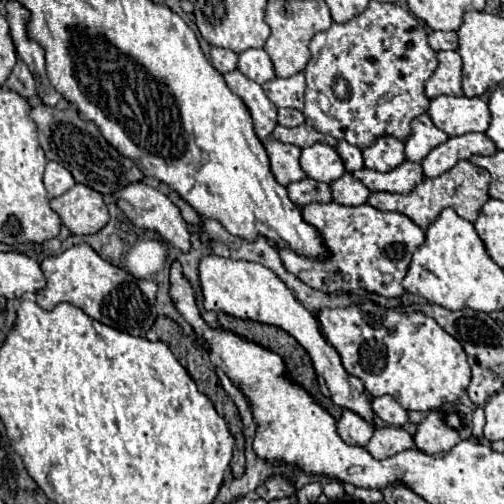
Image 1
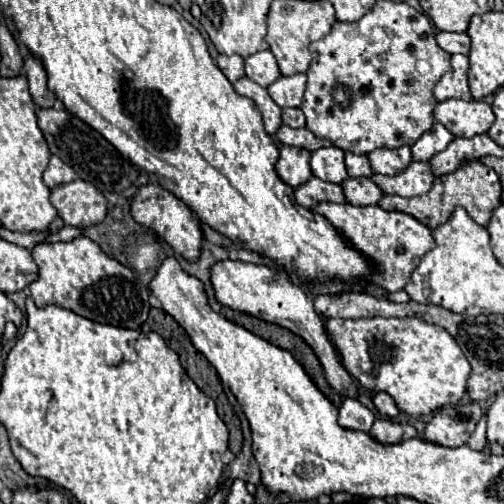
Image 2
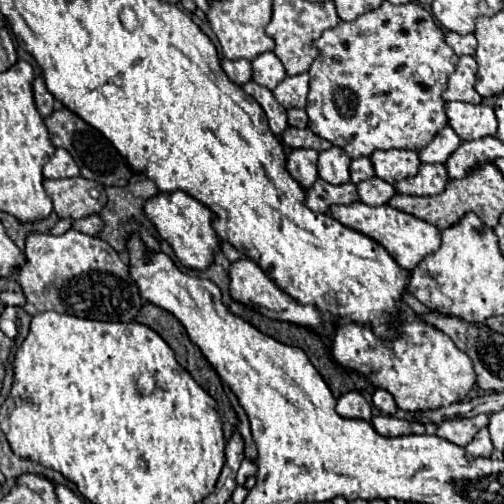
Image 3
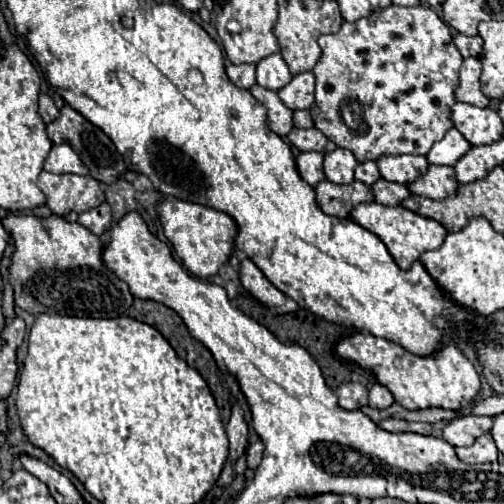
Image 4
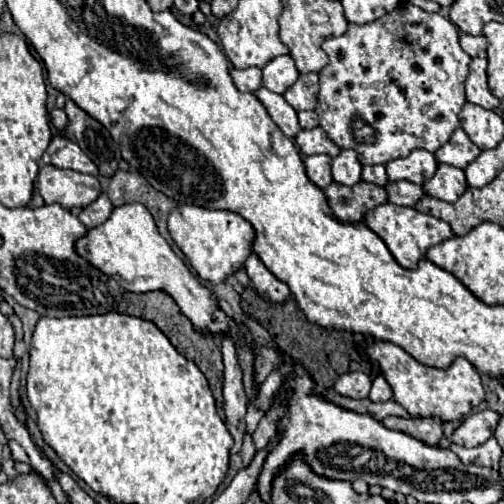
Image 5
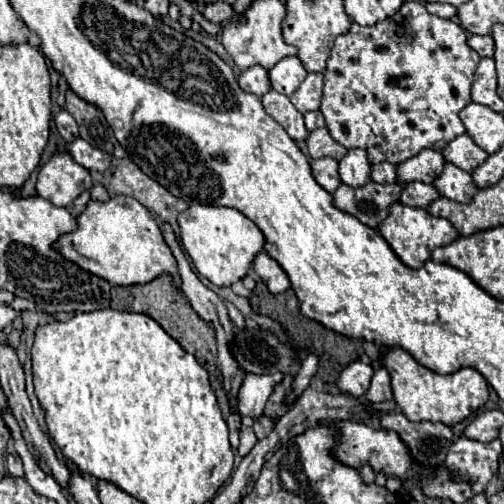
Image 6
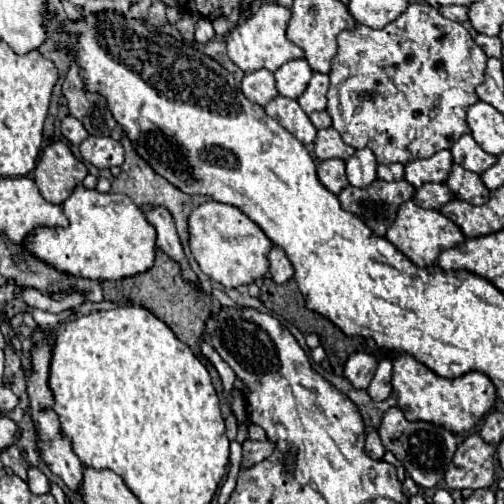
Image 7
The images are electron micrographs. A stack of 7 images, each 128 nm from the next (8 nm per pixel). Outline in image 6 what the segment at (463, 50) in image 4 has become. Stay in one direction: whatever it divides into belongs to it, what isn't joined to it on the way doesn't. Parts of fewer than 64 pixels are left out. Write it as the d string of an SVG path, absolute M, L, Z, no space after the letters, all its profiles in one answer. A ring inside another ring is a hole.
M470 36L468 46L472 50L476 50L480 56L488 56L488 58L494 56L494 40L492 40L492 36Z

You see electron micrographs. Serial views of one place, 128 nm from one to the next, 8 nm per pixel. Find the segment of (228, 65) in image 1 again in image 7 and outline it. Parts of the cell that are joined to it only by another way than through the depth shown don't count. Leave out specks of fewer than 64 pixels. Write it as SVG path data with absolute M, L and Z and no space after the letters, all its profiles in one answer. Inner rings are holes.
M264 68L246 74L244 80L240 82L240 88L248 100L252 100L260 106L264 106L268 100L278 96L278 90L274 86L274 74Z

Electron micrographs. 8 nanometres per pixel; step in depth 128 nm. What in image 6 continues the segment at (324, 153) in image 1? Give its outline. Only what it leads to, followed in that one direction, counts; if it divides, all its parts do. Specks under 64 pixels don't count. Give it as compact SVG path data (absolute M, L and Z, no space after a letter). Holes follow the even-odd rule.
M348 150L348 154L338 162L340 180L352 188L370 182L370 162L364 150Z

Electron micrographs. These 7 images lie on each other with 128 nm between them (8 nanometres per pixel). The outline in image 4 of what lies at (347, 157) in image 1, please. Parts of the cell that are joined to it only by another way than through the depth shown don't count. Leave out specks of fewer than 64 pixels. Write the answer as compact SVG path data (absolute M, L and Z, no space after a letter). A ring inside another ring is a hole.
M362 162L356 166L356 180L364 182L364 184L374 184L378 178L380 178L380 172L378 172L378 166L376 162Z

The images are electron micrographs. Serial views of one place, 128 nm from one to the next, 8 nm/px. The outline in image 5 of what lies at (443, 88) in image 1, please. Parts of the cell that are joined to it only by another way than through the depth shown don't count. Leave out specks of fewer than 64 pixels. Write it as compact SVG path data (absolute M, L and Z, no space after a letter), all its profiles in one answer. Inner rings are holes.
M472 58L470 62L470 74L466 78L466 100L472 104L478 104L488 110L496 110L500 106L500 100L490 94L488 82L486 82L486 58Z

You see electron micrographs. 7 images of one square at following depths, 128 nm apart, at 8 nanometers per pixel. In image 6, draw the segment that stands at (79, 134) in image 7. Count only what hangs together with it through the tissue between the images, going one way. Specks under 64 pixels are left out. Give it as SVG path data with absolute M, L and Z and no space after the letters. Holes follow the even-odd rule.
M64 108L54 116L54 124L56 124L60 136L62 136L66 142L72 142L72 140L78 138L78 124L76 124L76 120L74 120Z

